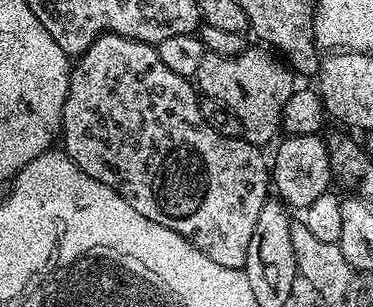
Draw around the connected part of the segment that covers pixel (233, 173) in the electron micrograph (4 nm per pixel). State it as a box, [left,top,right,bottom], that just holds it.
[61,34,269,270]

